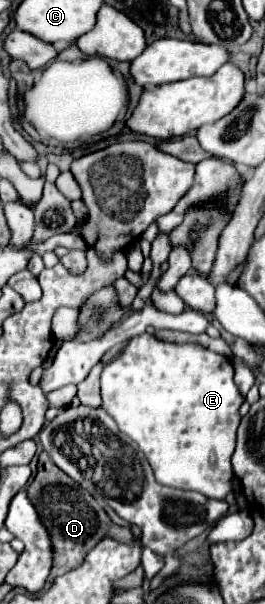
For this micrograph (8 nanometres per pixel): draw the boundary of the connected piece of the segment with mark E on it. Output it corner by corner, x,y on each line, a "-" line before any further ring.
149,332
139,334
125,344
117,358
103,362
101,398
101,406
109,412
109,416
113,416
119,430
137,442
159,484
181,490
195,490
215,500
223,500
227,496
233,478
231,454
235,450
235,434
241,422
239,408
245,398
235,386
233,366
225,356
211,352
195,342
177,344
159,340

